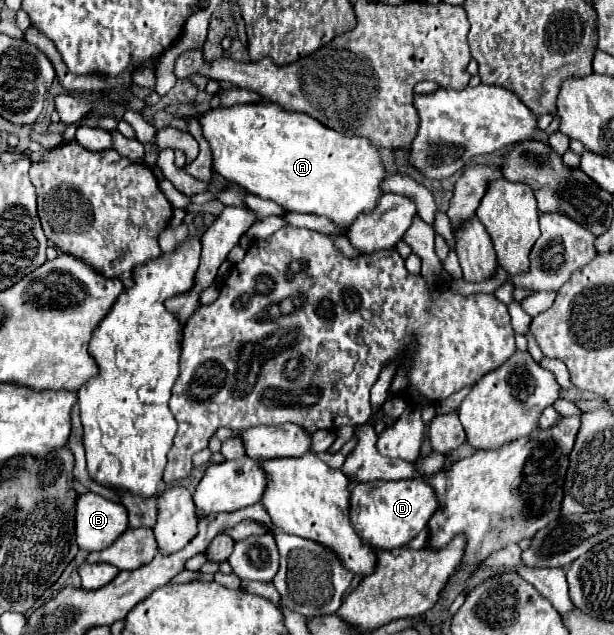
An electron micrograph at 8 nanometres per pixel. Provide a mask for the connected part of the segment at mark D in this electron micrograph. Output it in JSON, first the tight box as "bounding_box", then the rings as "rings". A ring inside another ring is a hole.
{"bounding_box":[350,477,438,549],"rings":[[[420,477],[386,481],[384,497],[378,491],[378,483],[372,485],[356,485],[350,495],[350,517],[352,525],[374,549],[394,549],[410,543],[430,521],[430,517],[438,509],[438,497],[432,485]]]}

